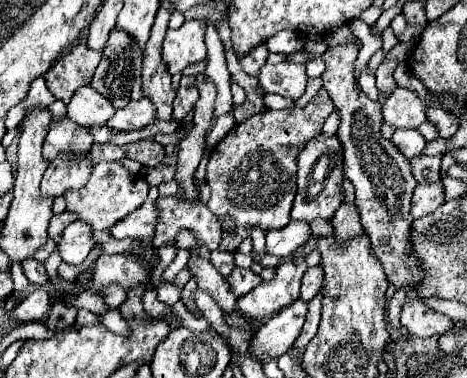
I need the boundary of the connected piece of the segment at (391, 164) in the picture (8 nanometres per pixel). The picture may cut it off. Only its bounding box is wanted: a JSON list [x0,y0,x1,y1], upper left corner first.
[321,39,421,289]

